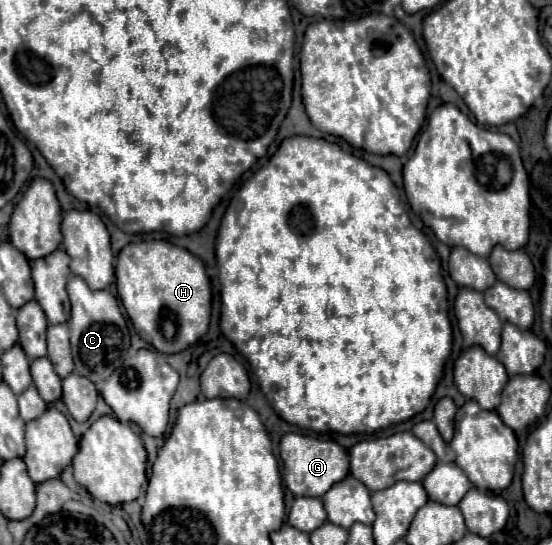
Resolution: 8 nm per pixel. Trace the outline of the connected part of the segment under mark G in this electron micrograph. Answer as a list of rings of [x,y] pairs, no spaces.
[[[287,433],[281,437],[283,479],[295,497],[321,497],[335,481],[341,481],[349,473],[347,451],[335,441],[323,441],[301,433]]]

